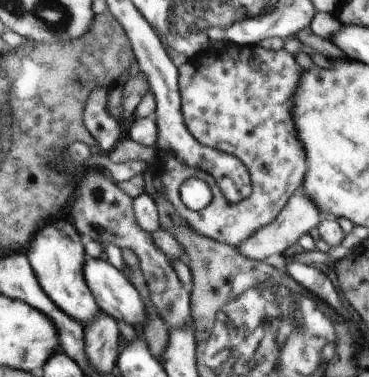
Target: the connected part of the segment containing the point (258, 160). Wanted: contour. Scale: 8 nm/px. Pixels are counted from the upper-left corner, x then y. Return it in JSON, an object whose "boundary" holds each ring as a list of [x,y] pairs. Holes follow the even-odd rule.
{"boundary":[[[258,45],[249,47],[223,46],[214,57],[197,54],[177,68],[181,113],[184,115],[185,125],[188,127],[190,134],[202,146],[214,147],[234,154],[249,171],[251,188],[249,197],[232,205],[224,198],[210,174],[178,162],[172,151],[167,150],[166,153],[157,151],[155,158],[149,160],[152,164],[148,167],[152,167],[153,171],[161,178],[165,195],[176,212],[183,218],[182,222],[198,234],[236,248],[242,242],[248,240],[258,229],[272,223],[274,218],[288,204],[289,198],[300,189],[308,168],[304,146],[302,146],[302,142],[300,142],[300,138],[294,130],[292,120],[292,102],[298,89],[299,80],[300,66],[290,53],[287,53],[283,48],[278,51],[269,51]],[[189,178],[200,179],[211,190],[209,209],[193,211],[180,200],[179,188]]]}

